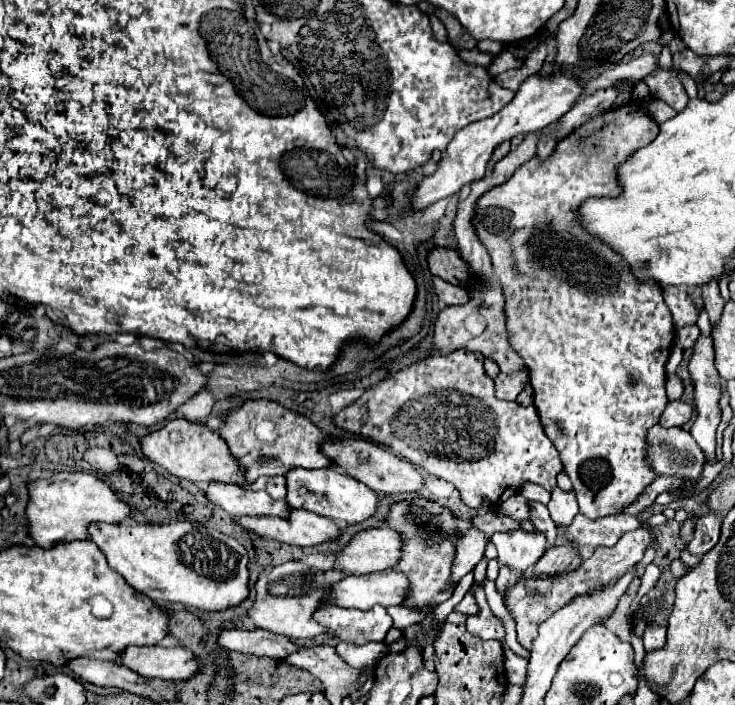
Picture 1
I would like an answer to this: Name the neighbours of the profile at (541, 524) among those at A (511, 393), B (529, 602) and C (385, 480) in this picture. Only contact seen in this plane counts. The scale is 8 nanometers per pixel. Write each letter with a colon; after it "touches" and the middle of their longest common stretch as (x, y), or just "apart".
A: apart
B: apart
C: apart

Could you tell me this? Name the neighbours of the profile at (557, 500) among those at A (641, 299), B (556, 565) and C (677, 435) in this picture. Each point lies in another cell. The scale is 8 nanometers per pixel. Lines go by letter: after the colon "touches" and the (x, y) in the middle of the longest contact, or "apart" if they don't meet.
A: touches (576, 499)
B: apart
C: apart

